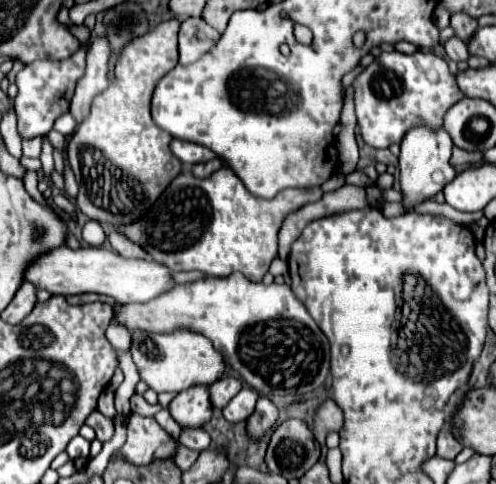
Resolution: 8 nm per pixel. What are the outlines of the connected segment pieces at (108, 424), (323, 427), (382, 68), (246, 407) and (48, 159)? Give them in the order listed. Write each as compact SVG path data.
M94 411L88 419L86 419L86 425L90 425L94 431L96 431L96 439L98 441L108 441L112 435L114 435L114 423L110 417L102 415L100 411Z
M326 399L322 403L322 407L316 413L316 419L312 423L314 427L314 435L318 439L320 445L324 445L324 439L330 431L340 431L344 425L344 413L342 409L336 405L334 399Z
M382 51L376 61L354 79L352 87L360 135L366 145L374 149L400 143L404 133L420 121L426 121L430 127L440 127L444 113L464 97L447 62L430 51L416 51L412 55Z
M244 387L226 407L224 407L224 417L230 423L240 423L246 421L246 417L250 417L250 413L254 411L258 401L258 391L254 391L252 387Z
M44 137L44 147L42 147L40 161L42 161L42 171L44 171L44 175L50 177L52 171L54 171L54 157L52 157L52 147L50 147L50 143L48 143L48 137Z

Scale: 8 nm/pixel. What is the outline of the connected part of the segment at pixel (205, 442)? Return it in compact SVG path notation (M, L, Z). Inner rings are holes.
M182 427L180 443L188 449L204 451L210 445L210 435L202 427Z

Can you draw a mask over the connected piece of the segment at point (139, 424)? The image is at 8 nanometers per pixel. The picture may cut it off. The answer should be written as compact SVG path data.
M130 415L126 443L114 451L112 459L122 459L130 465L144 467L152 461L174 461L178 453L178 441L168 435L154 417Z

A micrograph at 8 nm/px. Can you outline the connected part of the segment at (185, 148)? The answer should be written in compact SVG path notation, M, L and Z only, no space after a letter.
M172 139L170 143L172 153L182 161L182 165L194 165L194 163L206 163L214 159L214 153L202 145L194 145L190 141L182 139Z

